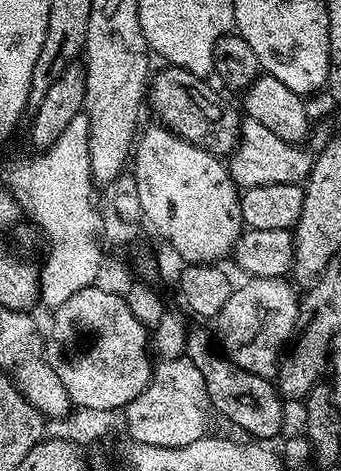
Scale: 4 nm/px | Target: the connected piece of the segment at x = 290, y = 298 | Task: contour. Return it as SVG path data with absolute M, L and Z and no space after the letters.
M285 277L250 278L245 282L249 283L243 284L242 287L240 284L233 290L227 305L223 305L223 309L217 314L215 326L221 334L220 350L234 365L241 367L247 373L272 380L283 358L281 346L285 342L288 344L294 338L295 328L298 326L296 291L298 288Z

